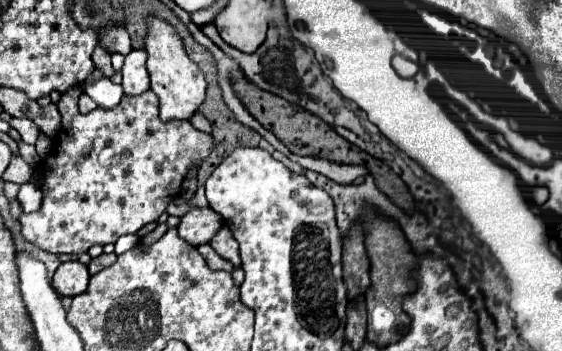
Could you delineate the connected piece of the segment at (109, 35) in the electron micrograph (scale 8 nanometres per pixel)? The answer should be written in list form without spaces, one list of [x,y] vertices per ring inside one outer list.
[[[112,25],[110,29],[102,31],[100,47],[104,47],[110,53],[122,53],[122,55],[128,55],[128,51],[132,49],[126,29],[124,27],[116,27],[116,25]]]

